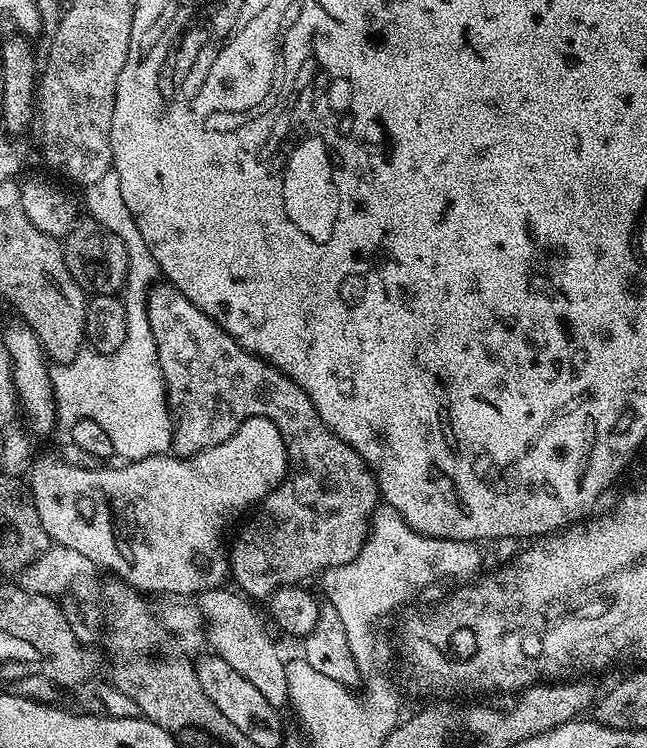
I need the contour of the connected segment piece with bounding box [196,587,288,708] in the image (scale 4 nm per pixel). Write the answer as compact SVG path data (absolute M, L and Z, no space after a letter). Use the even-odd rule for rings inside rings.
M214 588L199 593L196 598L197 611L206 621L207 627L208 624L210 626L208 642L212 646L211 651L239 672L245 680L249 680L272 706L280 708L288 699L285 659L281 658L273 642L266 636L252 608L253 603L241 593L226 589Z

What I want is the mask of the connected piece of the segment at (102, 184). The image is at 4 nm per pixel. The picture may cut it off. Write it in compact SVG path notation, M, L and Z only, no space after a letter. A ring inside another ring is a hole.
M114 170L102 174L98 182L87 185L85 192L88 192L84 196L87 215L98 221L105 233L122 238L122 246L126 246L128 279L122 285L126 334L111 350L82 350L66 364L51 365L56 418L64 426L79 420L98 422L110 442L114 442L116 456L121 461L163 456L172 447L172 415L168 412L168 395L148 317L148 291L157 283L161 270L154 254L150 254L150 246L146 246L146 238L138 230L136 219L122 200L118 174Z

